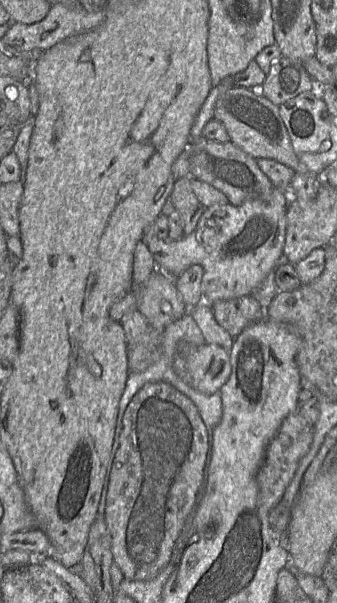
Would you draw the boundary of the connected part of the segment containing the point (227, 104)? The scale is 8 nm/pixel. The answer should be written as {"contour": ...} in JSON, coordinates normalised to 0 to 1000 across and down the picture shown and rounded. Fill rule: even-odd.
{"contour":[[[691,144],[656,156],[635,179],[635,197],[671,212],[682,234],[754,262],[795,262],[831,269],[875,285],[908,285],[887,265],[831,192],[828,176],[795,166],[766,146]]]}

